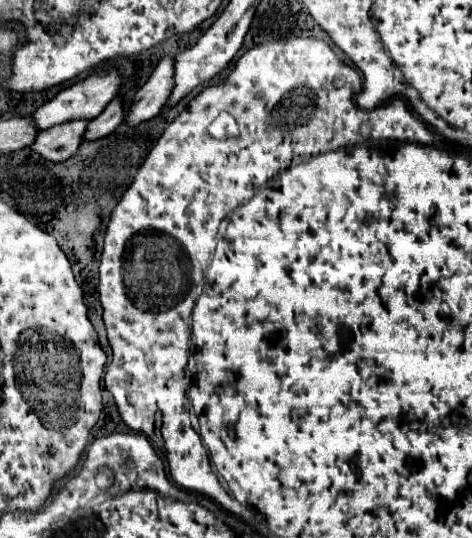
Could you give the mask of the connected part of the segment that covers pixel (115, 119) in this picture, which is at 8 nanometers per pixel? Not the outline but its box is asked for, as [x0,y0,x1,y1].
[84,98,126,140]

